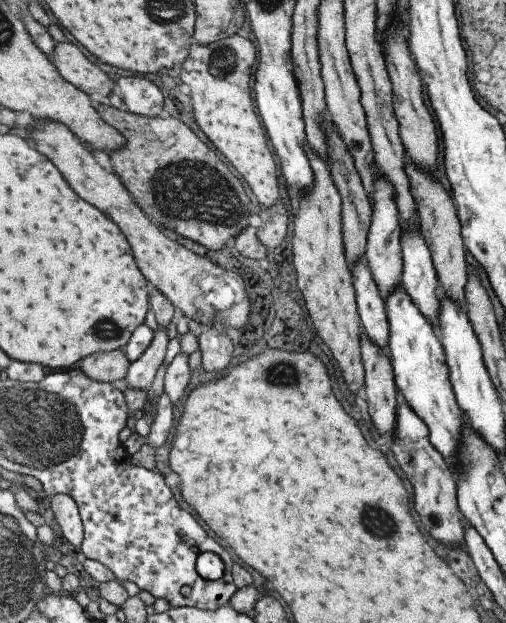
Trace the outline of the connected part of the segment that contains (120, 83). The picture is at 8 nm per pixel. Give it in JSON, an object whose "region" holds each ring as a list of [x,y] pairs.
{"region":[[[124,76],[115,82],[115,92],[128,112],[143,117],[158,117],[162,112],[162,92],[142,76]]]}

